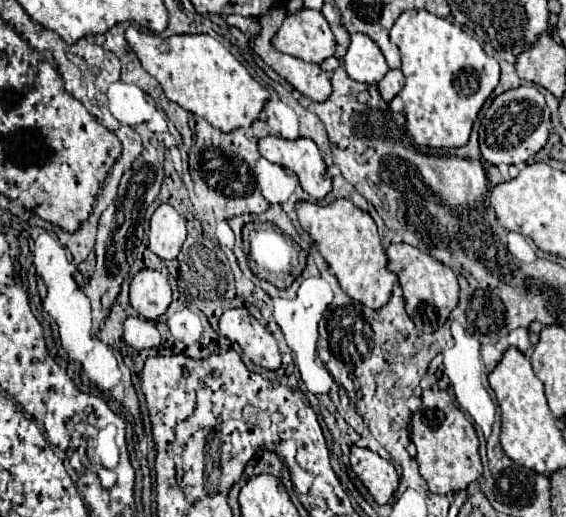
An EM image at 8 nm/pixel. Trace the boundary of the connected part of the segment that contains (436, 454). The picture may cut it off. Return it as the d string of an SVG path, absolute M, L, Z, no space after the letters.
M424 389L422 407L412 413L410 439L416 445L416 461L420 475L426 479L432 493L446 495L464 491L482 475L478 453L478 435L468 417L454 405L454 399L442 389Z

